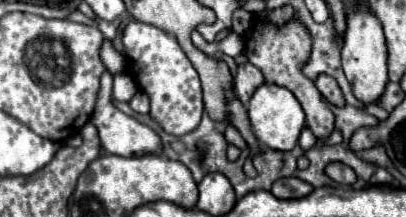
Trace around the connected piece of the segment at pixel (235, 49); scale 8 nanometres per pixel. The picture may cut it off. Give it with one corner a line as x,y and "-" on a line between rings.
232,32
218,42
211,43
211,45
209,45
209,43
205,43
205,41
203,41
203,37
201,37
199,33
193,33
193,35
191,35
191,41
193,41
193,45
195,45
197,49
205,51
205,53
207,53
207,55
211,55
211,57
217,57
217,55
221,55
221,53
231,57
236,57
243,54
245,47
243,37
235,32

